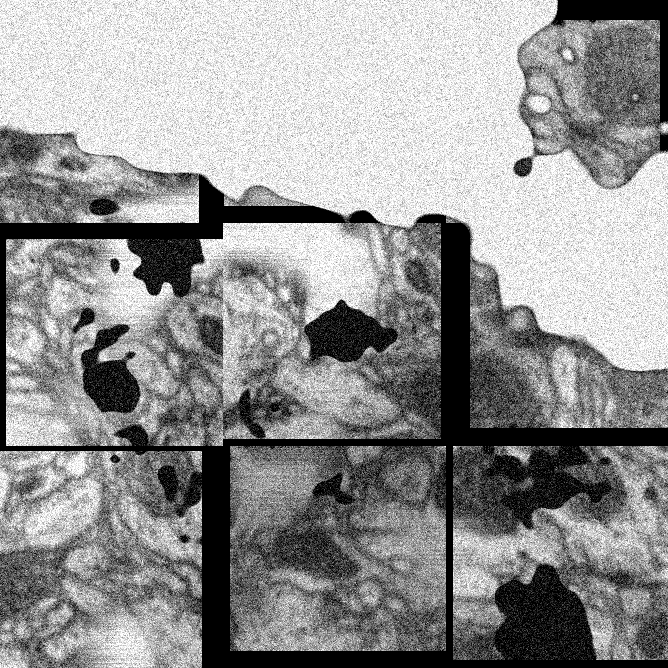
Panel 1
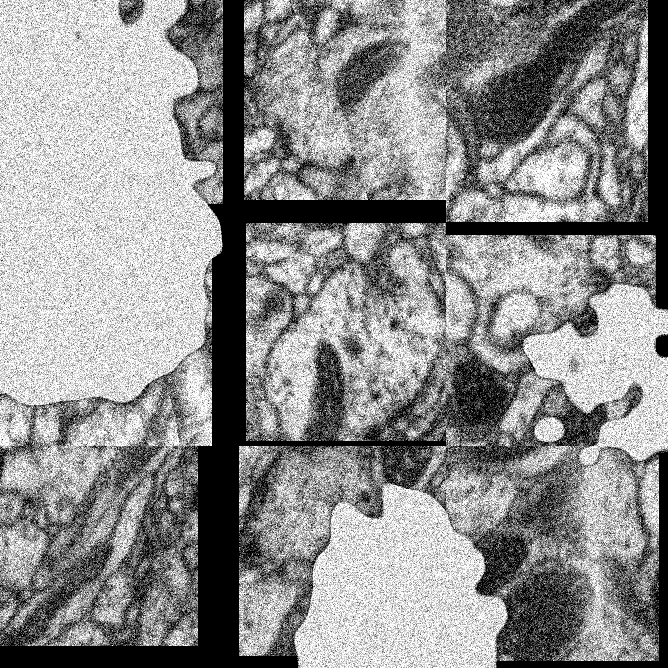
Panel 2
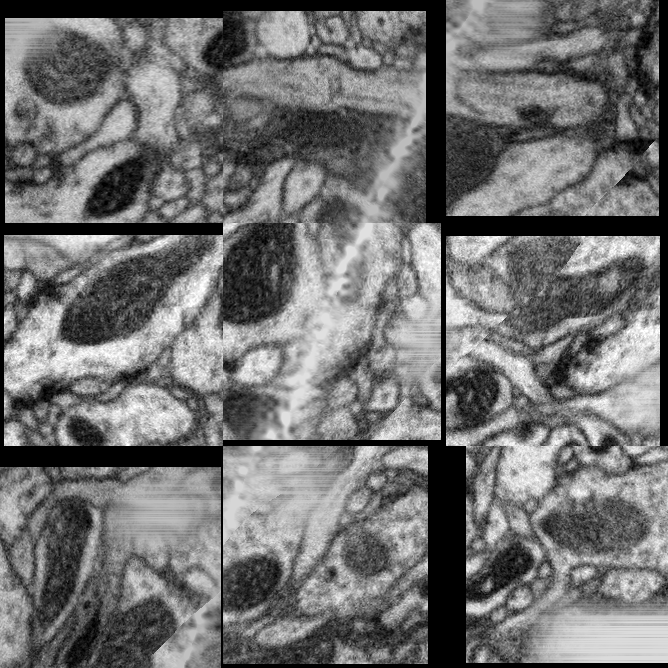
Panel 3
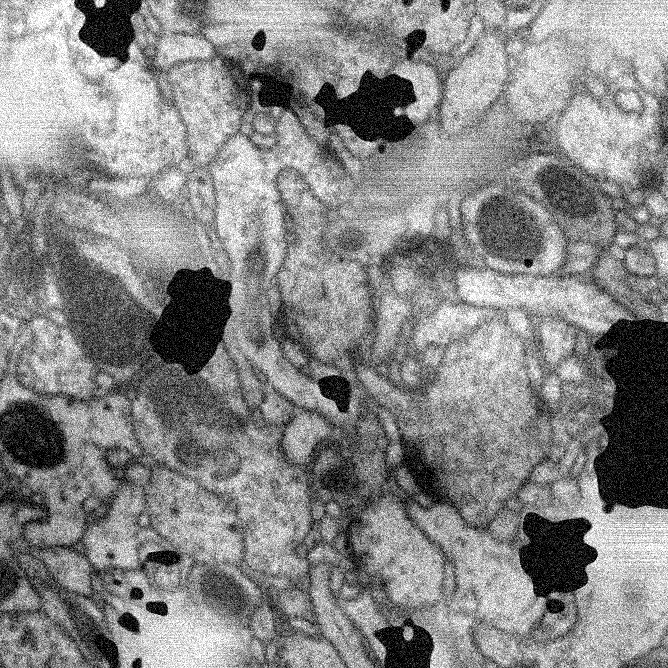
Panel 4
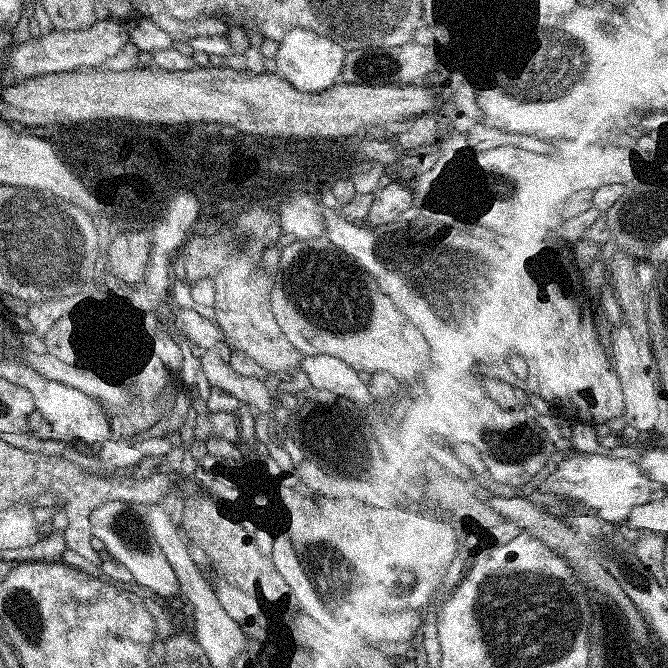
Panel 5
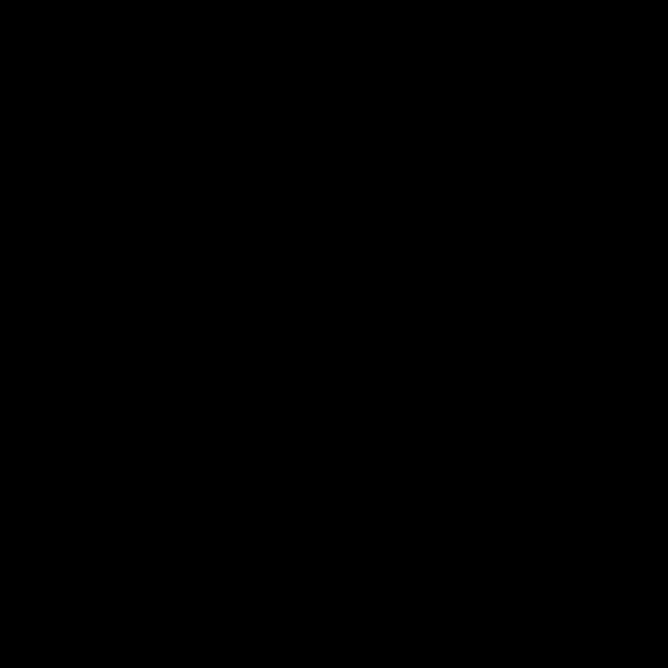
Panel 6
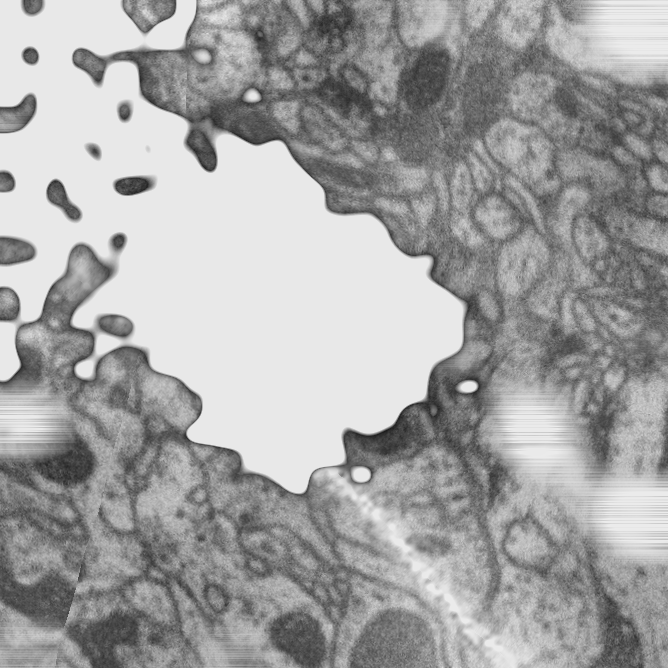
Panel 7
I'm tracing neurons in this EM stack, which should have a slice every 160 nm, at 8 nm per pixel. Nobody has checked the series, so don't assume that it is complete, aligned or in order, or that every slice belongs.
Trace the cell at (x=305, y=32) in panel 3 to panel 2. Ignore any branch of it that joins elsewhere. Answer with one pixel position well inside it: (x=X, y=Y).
(x=450, y=304)

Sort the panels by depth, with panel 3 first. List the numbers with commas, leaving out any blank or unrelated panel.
3, 5, 1, 7, 4, 2

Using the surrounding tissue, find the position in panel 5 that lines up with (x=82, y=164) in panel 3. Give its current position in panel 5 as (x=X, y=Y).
(x=517, y=150)

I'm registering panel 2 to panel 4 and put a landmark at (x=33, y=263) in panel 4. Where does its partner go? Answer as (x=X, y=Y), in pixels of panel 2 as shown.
(x=594, y=60)

